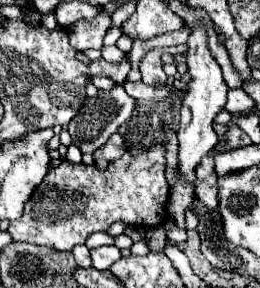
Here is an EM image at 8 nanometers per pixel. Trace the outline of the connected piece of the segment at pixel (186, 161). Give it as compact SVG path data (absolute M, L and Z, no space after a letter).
M203 23L193 27L193 31L191 31L191 35L187 39L187 47L189 47L189 51L187 51L187 65L189 65L189 75L193 77L193 81L187 85L187 93L185 93L183 103L181 103L179 129L177 129L177 137L179 137L177 173L179 173L179 179L183 183L195 185L197 163L201 163L201 159L219 141L215 131L213 131L213 117L225 107L229 87L223 81L221 67L217 65L217 61L209 53L209 47L207 47L207 29L205 29Z

